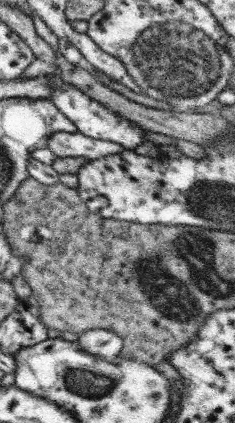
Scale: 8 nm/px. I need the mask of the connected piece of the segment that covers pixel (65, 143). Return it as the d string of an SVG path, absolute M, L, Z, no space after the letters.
M55 132L47 144L49 149L60 158L84 157L91 161L101 156L122 152L121 144L102 139L95 139L85 134L71 132Z

